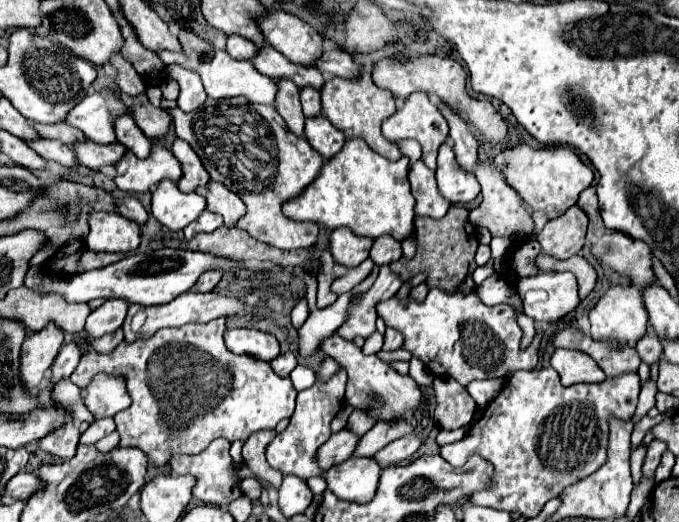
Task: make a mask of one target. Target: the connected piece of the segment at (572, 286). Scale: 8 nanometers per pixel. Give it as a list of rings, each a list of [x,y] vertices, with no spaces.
[[[537,273],[517,283],[517,293],[527,317],[555,323],[579,305],[577,279],[571,273]]]

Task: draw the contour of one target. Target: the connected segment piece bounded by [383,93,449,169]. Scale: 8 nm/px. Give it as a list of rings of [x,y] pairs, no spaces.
[[[413,93],[409,99],[405,99],[405,103],[399,107],[399,111],[383,121],[383,135],[389,141],[401,141],[401,139],[415,139],[421,143],[423,147],[423,161],[429,169],[435,169],[435,159],[437,159],[437,149],[445,143],[447,135],[449,135],[449,127],[447,121],[443,119],[441,111],[437,109],[437,105],[425,95],[425,93]]]

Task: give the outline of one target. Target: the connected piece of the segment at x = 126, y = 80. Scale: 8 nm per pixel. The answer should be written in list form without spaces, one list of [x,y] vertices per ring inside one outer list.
[[[119,53],[113,55],[111,65],[119,69],[117,85],[119,85],[121,93],[131,95],[131,97],[145,93],[145,83],[143,83],[143,79],[141,79],[141,75],[137,75],[137,71],[131,67],[131,63],[127,63]]]

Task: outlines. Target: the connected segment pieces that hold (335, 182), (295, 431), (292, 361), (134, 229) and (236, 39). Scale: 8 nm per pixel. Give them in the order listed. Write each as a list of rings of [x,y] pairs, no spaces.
[[[347,139],[343,149],[329,159],[321,175],[297,197],[285,203],[283,213],[291,221],[313,221],[327,229],[349,227],[359,237],[377,239],[391,235],[397,241],[413,239],[415,235],[415,199],[409,191],[409,159],[389,161],[371,151],[363,139]]]
[[[341,369],[329,381],[315,383],[313,387],[309,387],[297,395],[297,407],[295,407],[295,413],[291,415],[287,429],[277,433],[277,437],[267,447],[267,461],[271,467],[279,469],[283,475],[295,475],[301,479],[307,479],[313,475],[323,475],[315,463],[315,453],[317,453],[319,445],[323,445],[331,437],[329,423],[341,409],[345,381],[347,381],[347,375]]]
[[[283,353],[283,355],[275,357],[269,365],[273,367],[273,371],[275,371],[279,377],[287,377],[287,375],[295,369],[295,365],[297,365],[297,357],[295,357],[293,353]]]
[[[91,213],[89,217],[89,235],[85,239],[85,247],[89,251],[105,251],[105,253],[131,253],[139,247],[139,225],[125,219],[119,213]]]
[[[231,35],[227,37],[227,53],[233,57],[233,59],[253,59],[259,49],[255,47],[255,43],[239,37],[239,35]]]

